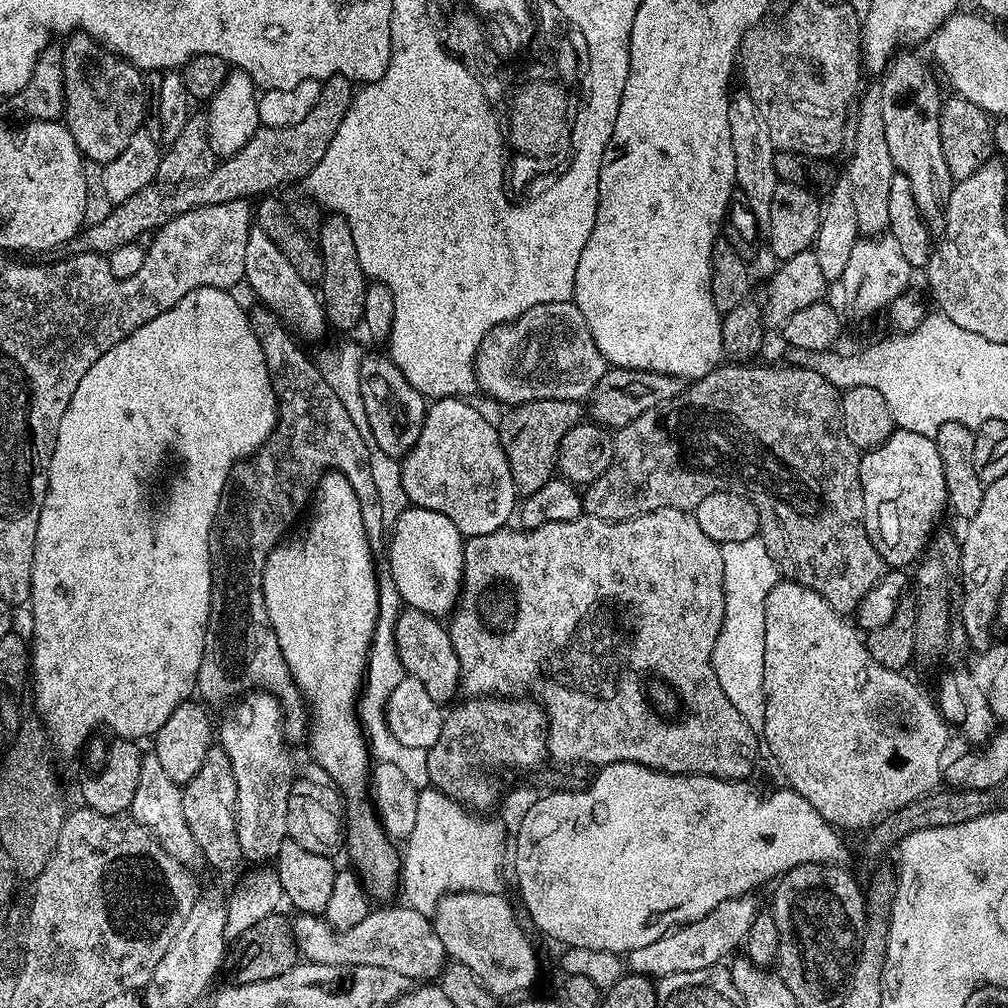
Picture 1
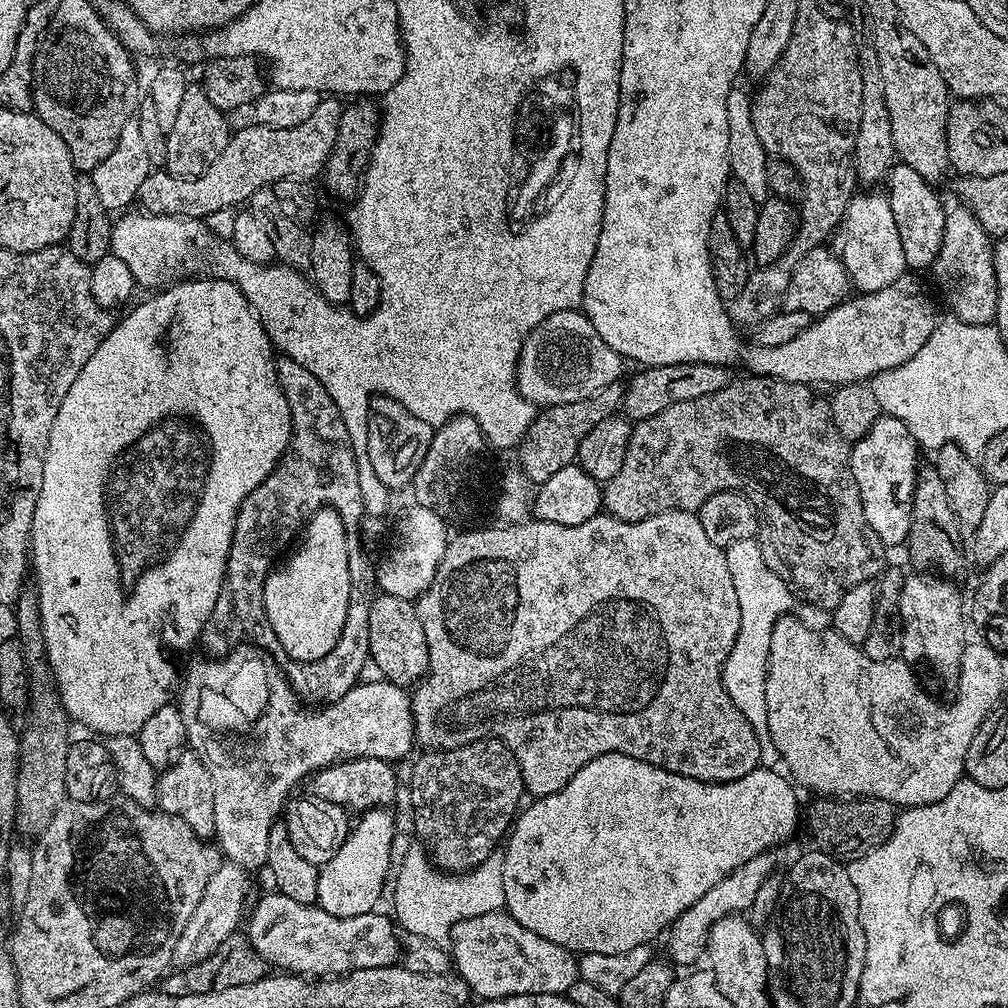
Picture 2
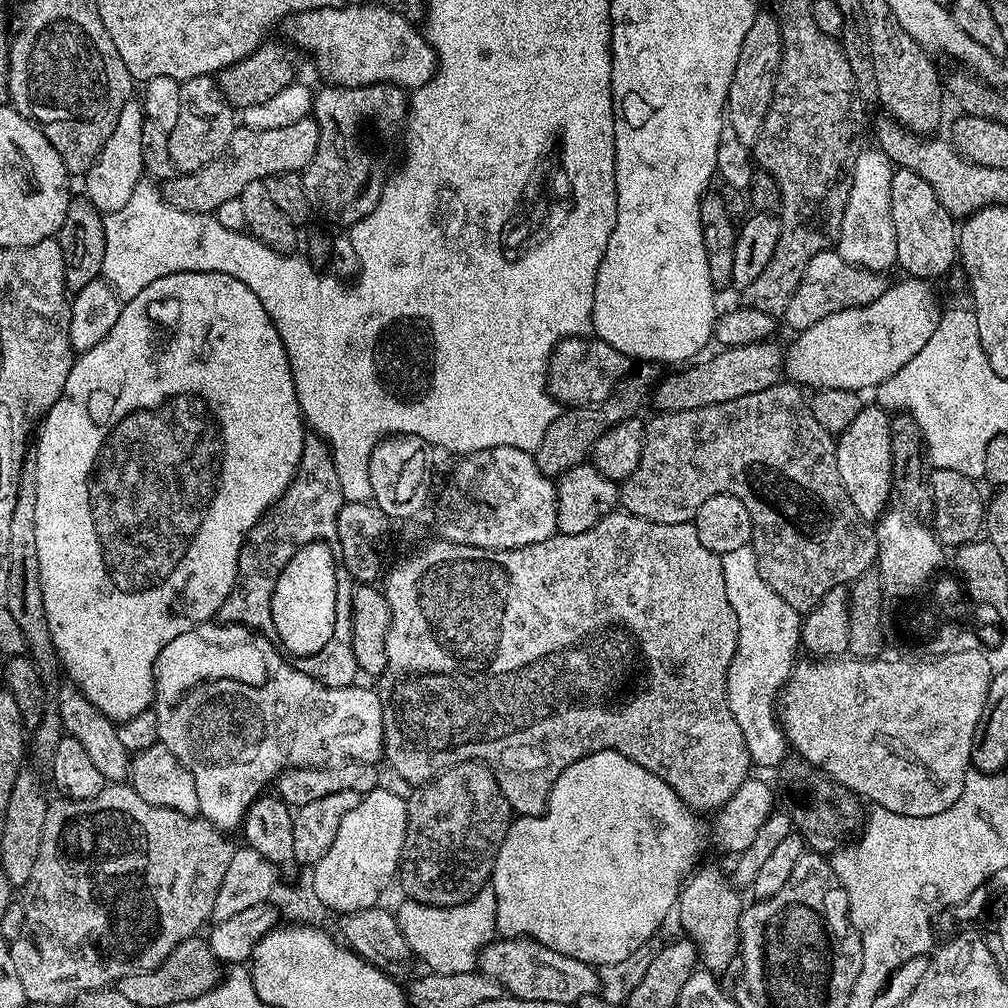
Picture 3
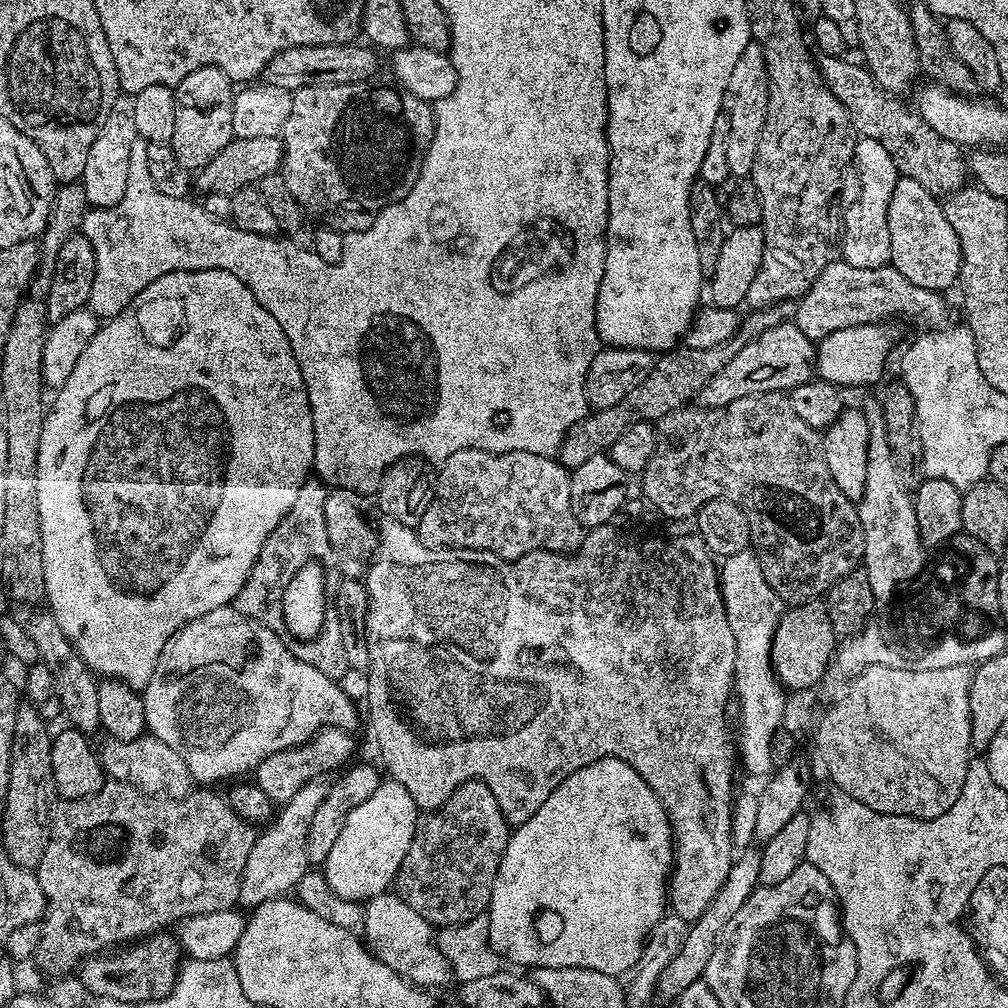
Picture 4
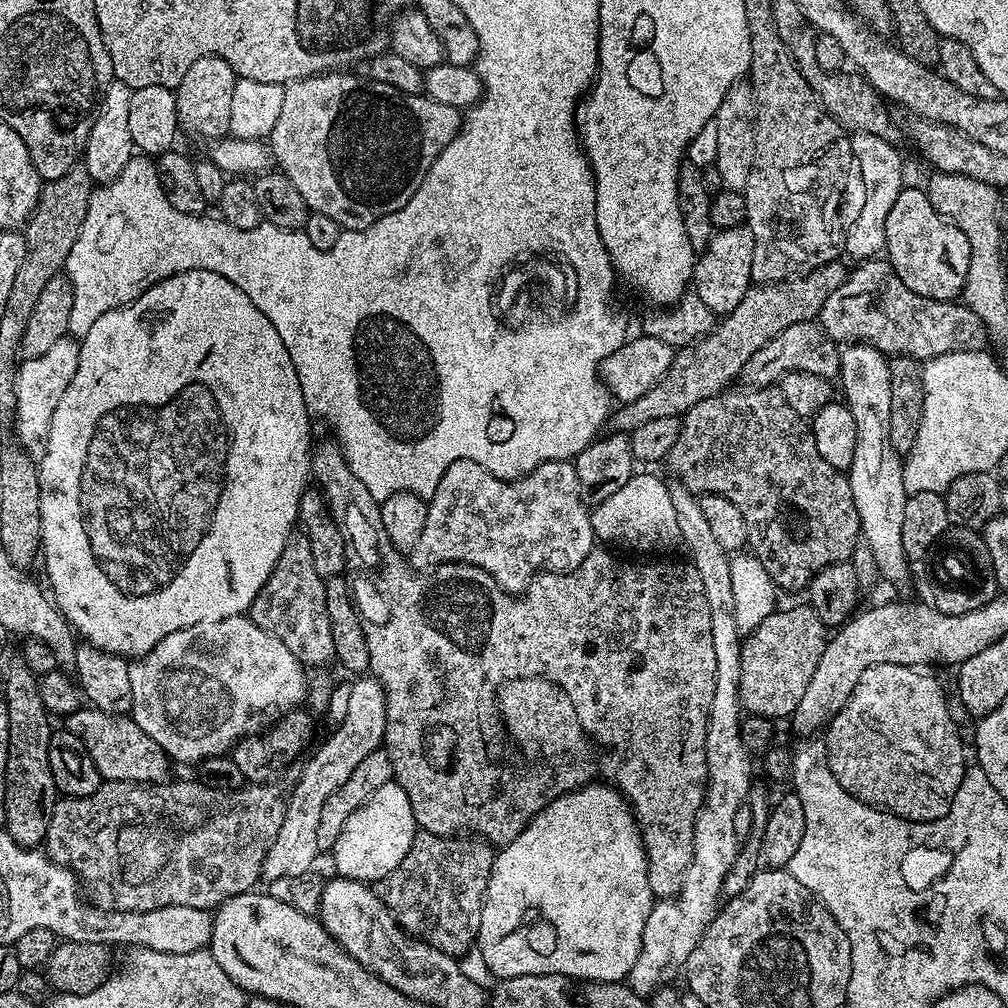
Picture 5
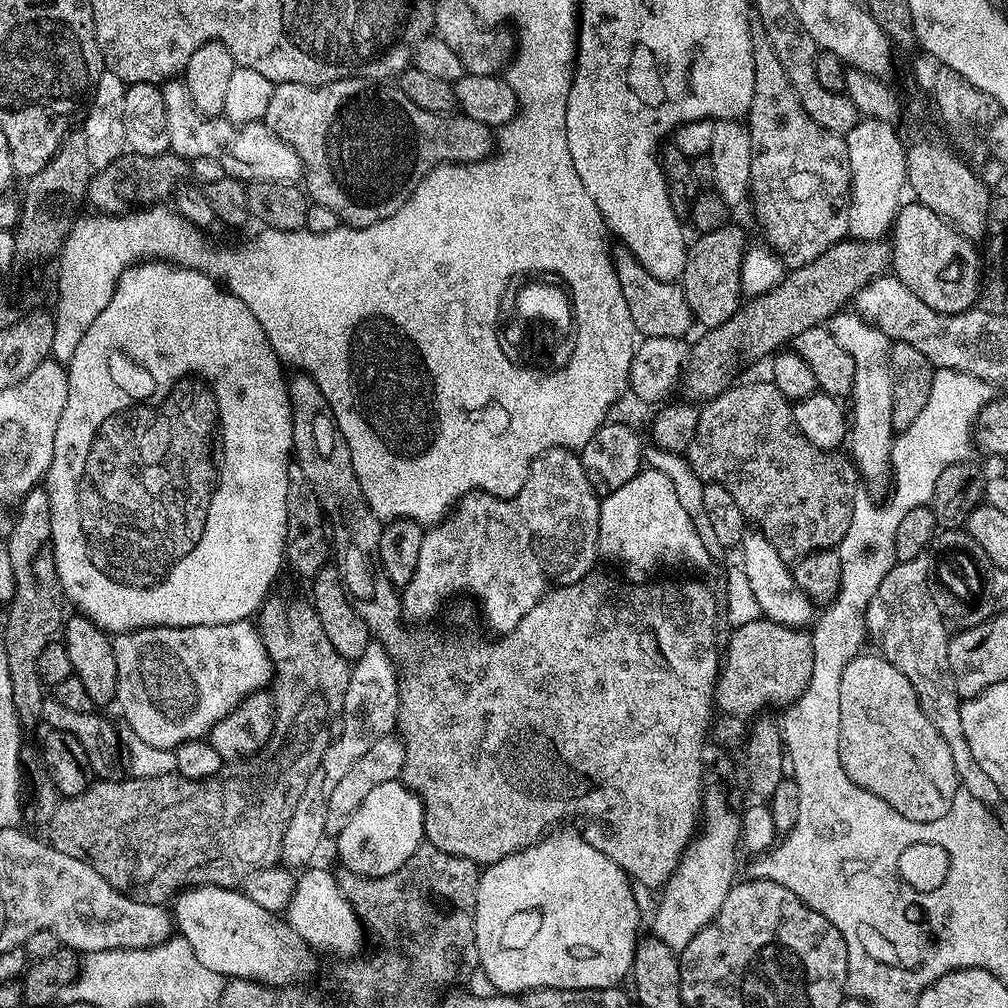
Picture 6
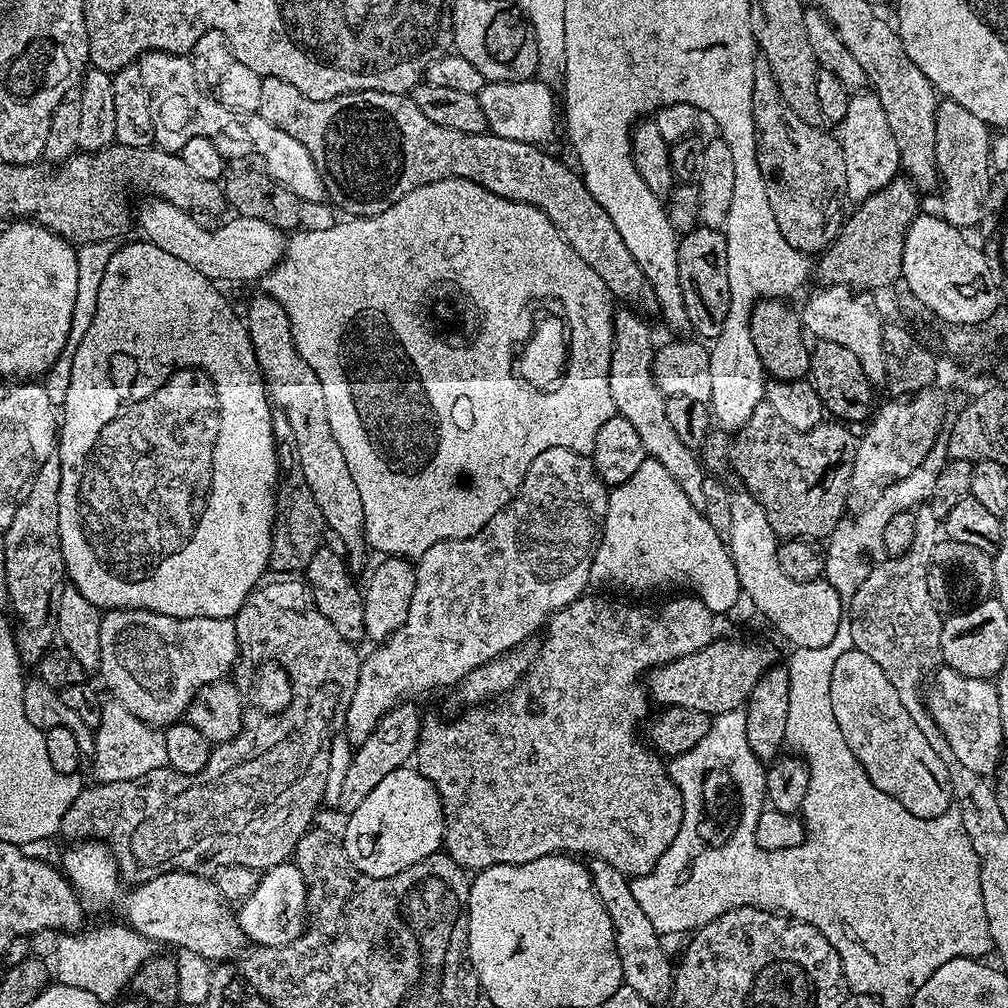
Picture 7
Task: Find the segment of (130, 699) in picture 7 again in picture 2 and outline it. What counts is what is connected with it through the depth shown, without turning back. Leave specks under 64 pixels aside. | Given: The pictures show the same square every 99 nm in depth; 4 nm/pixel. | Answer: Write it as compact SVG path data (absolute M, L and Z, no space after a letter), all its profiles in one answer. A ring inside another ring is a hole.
M242 644L232 649L227 656L203 659L194 661L182 672L178 707L182 714L187 747L206 766L212 779L216 827L214 840L223 859L229 864L237 864L245 870L263 869L267 865L270 826L281 819L293 795L292 787L299 780L307 781L321 768L329 768L345 758L369 756L397 762L414 748L416 727L412 721L411 695L390 680L375 678L369 684L355 684L350 694L342 694L338 702L313 710L302 706L295 687L269 652Z

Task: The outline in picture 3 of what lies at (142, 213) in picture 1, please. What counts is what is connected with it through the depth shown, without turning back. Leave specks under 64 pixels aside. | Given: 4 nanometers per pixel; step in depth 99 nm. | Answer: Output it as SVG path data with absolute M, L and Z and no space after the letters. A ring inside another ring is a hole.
M310 118L294 122L294 126L282 126L282 130L237 127L222 155L198 170L174 175L163 185L162 195L178 210L215 213L224 202L239 197L250 182L264 181L267 176L281 176L284 172L303 173L314 158L319 141L320 131Z

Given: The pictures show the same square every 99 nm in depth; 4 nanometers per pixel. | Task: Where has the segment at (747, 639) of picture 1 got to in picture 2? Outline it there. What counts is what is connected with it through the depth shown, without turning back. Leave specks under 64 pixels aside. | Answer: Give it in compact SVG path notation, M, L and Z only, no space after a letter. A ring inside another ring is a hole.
M755 539L746 542L734 542L726 550L726 562L730 566L730 578L734 578L734 594L738 594L738 606L742 610L744 632L738 630L740 644L734 642L730 654L724 663L724 689L730 695L730 702L742 712L766 712L766 674L768 673L768 655L770 654L770 634L781 616L789 615L792 609L793 589L782 577L774 574L762 558L760 544Z

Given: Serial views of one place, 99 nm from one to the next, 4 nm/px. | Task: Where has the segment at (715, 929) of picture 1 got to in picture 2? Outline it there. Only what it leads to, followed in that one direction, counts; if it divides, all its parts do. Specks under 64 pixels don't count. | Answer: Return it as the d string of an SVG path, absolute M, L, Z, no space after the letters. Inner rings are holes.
M769 850L750 858L750 862L742 862L729 876L724 876L722 882L710 886L694 906L690 906L679 918L672 923L671 928L667 929L668 936L668 956L667 959L673 965L692 964L696 959L703 957L706 952L708 942L708 929L711 928L715 920L720 920L724 916L734 916L747 913L750 902L754 902L755 895L762 887L762 882L766 882L769 874L776 870L784 860L780 850Z

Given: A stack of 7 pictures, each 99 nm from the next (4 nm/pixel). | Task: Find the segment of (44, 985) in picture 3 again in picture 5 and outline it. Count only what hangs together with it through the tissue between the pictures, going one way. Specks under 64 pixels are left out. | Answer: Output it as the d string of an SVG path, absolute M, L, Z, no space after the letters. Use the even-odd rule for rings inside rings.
M192 779L193 781L174 780L151 786L131 784L129 780L104 780L100 788L94 790L94 794L57 799L54 814L50 818L46 854L55 864L63 864L76 875L77 880L86 889L91 903L95 904L97 908L113 912L141 912L142 910L158 910L166 906L194 906L205 910L215 910L230 898L243 892L253 891L259 885L256 883L261 883L264 858L278 834L278 829L282 827L286 814L288 801L285 793L280 793L272 782L248 782L235 790L225 790L219 786L211 788L195 779Z

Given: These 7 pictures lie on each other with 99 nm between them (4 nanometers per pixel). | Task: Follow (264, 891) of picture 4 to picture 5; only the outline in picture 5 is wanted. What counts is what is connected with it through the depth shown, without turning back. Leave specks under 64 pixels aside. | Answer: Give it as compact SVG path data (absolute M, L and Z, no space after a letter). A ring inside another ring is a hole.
M368 674L356 678L352 689L348 692L348 701L344 704L344 721L332 732L332 737L313 754L300 776L300 781L292 788L292 796L287 797L288 805L282 827L274 842L269 846L264 858L262 876L265 881L278 878L290 878L298 874L313 871L312 863L316 855L321 855L318 846L318 821L322 819L322 806L326 806L326 798L350 778L354 766L366 758L366 754L377 751L384 743L386 730L386 698L384 687L376 677Z

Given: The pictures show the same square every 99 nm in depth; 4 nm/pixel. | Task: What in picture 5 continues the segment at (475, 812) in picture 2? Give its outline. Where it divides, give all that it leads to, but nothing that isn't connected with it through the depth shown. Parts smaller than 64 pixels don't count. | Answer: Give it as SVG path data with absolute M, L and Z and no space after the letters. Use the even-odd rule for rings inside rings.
M417 831L410 846L410 854L382 882L380 900L392 912L392 917L405 932L415 939L437 948L447 956L460 958L476 944L476 935L482 922L484 895L490 882L492 867L496 861L493 845L487 842L471 844L468 838L451 838L445 835Z

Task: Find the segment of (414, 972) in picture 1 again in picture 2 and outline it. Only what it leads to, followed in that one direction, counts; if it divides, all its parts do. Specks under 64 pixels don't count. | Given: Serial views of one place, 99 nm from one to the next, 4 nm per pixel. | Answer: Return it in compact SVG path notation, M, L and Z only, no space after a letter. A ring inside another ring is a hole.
M269 890L253 908L251 905L246 920L246 939L252 951L269 965L277 964L280 967L277 969L288 974L323 978L342 976L354 970L374 970L397 963L402 952L401 937L396 937L393 921L388 921L382 912L335 916L326 914L326 910L316 904L294 902L294 898L286 898L286 894Z

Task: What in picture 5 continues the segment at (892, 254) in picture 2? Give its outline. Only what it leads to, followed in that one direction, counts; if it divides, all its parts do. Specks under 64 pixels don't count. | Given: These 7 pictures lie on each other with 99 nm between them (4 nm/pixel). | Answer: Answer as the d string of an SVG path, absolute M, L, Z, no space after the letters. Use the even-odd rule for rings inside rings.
M858 132L852 136L852 154L855 167L860 168L860 180L864 183L864 201L860 204L860 213L852 220L852 225L847 225L844 237L844 252L852 255L856 262L863 262L879 257L884 252L886 242L886 216L890 214L890 209L894 206L894 201L898 199L898 194L906 186L904 180L904 164L900 161L900 152L897 145L891 140L885 140L883 136Z

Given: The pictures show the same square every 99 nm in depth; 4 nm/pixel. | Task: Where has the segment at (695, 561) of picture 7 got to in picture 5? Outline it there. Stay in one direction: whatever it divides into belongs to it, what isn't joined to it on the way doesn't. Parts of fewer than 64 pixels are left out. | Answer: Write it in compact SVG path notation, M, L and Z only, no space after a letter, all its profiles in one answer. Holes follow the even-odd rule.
M640 470L622 486L622 490L610 494L606 502L591 509L592 534L597 541L608 546L625 544L636 552L652 552L655 548L672 548L680 540L678 522L674 518L674 502L670 502L670 490L665 481L651 476L651 471Z

